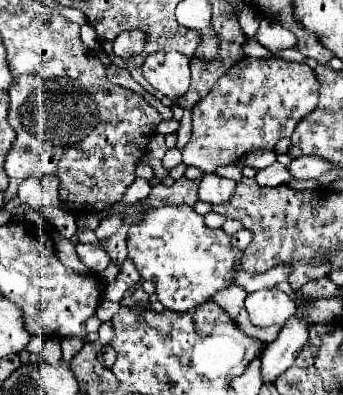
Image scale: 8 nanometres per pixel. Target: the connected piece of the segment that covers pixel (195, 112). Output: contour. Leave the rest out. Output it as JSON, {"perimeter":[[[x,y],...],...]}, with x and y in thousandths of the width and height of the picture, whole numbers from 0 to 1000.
{"perimeter":[[[711,147],[706,157],[682,162],[659,192],[636,197],[606,243],[595,243],[566,273],[560,273],[560,349],[536,370],[536,415],[571,420],[589,435],[624,435],[641,420],[694,410],[717,385],[764,375],[764,380],[799,380],[805,359],[828,344],[851,344],[869,304],[880,294],[898,294],[927,263],[927,203],[915,192],[915,177],[892,162],[851,162],[840,152],[805,152],[805,147]]]}

